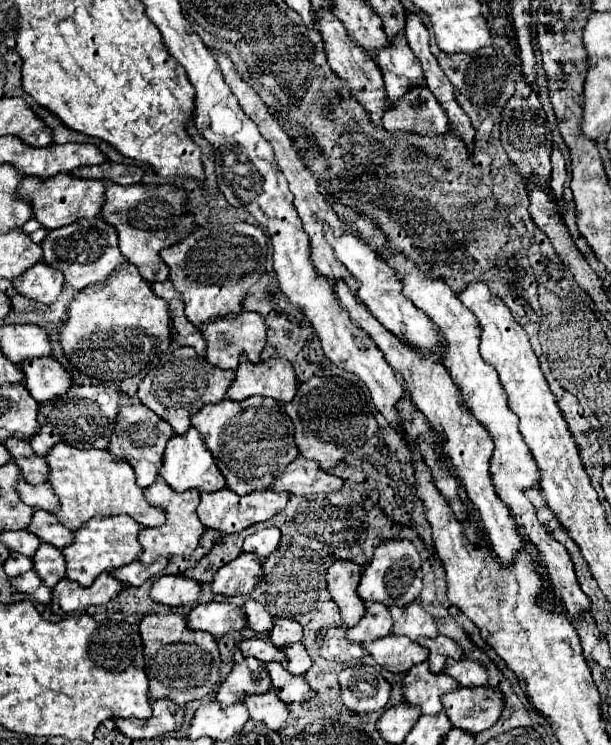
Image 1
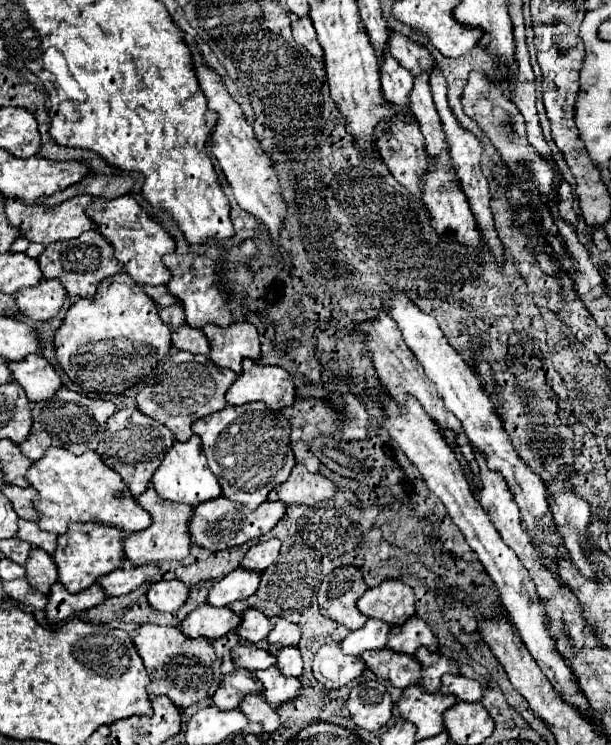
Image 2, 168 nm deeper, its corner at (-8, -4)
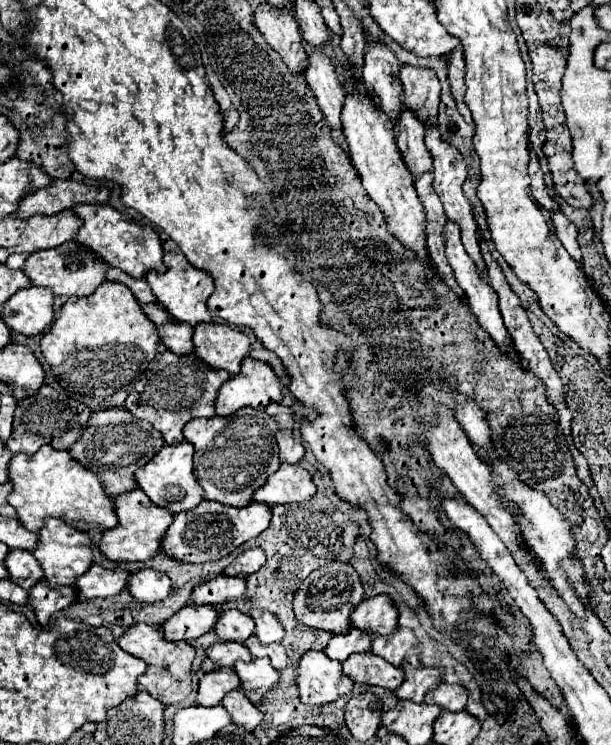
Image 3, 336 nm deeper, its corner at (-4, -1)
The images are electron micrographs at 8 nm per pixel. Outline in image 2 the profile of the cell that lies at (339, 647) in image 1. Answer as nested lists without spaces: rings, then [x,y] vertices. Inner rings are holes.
[[[330,642],[322,646],[312,658],[314,678],[322,682],[328,690],[346,686],[348,682],[362,676],[364,670],[364,662],[356,656],[346,656],[340,648],[340,642]]]

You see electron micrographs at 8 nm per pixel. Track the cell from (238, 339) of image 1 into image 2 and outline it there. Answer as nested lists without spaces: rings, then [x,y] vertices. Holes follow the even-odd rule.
[[[236,322],[236,324],[228,326],[226,330],[208,324],[208,326],[202,328],[202,332],[206,334],[206,338],[210,342],[210,358],[220,368],[230,368],[236,374],[242,374],[242,360],[244,358],[250,358],[252,362],[258,362],[260,360],[260,340],[258,340],[258,332],[256,332],[256,326],[252,326],[248,322]]]

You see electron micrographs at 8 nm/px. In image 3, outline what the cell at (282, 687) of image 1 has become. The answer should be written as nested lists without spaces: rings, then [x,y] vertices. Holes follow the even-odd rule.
[[[264,657],[254,659],[250,663],[240,661],[240,663],[236,663],[234,669],[240,675],[240,681],[242,681],[240,687],[242,687],[244,695],[254,705],[258,705],[260,703],[260,697],[264,693],[268,693],[280,681],[280,673],[272,667],[270,659],[264,659]]]

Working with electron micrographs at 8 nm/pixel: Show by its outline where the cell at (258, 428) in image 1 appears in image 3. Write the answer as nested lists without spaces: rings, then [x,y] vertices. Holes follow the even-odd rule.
[[[242,407],[228,417],[194,417],[184,427],[184,437],[194,445],[194,471],[204,489],[204,499],[232,507],[252,503],[256,489],[282,465],[276,449],[276,421],[260,409]]]

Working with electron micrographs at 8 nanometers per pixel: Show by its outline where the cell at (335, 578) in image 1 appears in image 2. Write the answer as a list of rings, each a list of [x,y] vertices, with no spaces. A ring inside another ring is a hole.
[[[340,566],[332,570],[318,586],[318,606],[320,614],[346,626],[348,630],[358,630],[368,618],[358,612],[356,600],[368,590],[362,572],[356,566]]]

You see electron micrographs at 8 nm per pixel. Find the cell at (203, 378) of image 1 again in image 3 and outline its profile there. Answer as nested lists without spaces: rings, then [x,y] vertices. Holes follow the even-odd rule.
[[[164,351],[158,355],[150,365],[150,371],[144,371],[140,381],[130,391],[124,407],[142,421],[148,421],[156,431],[164,435],[168,445],[178,445],[184,441],[182,429],[192,417],[212,417],[214,415],[214,401],[222,383],[230,377],[222,369],[212,369],[204,363],[196,353],[190,355],[176,355],[172,351]]]

